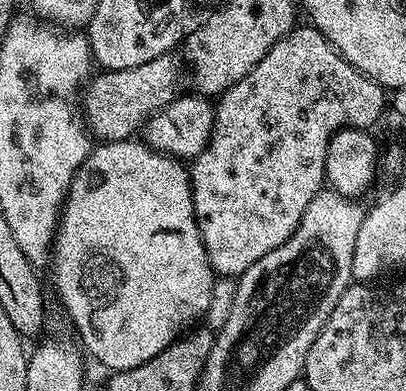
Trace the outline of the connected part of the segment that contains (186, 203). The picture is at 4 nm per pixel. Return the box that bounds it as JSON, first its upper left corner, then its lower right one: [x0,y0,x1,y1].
[49,139,217,372]

